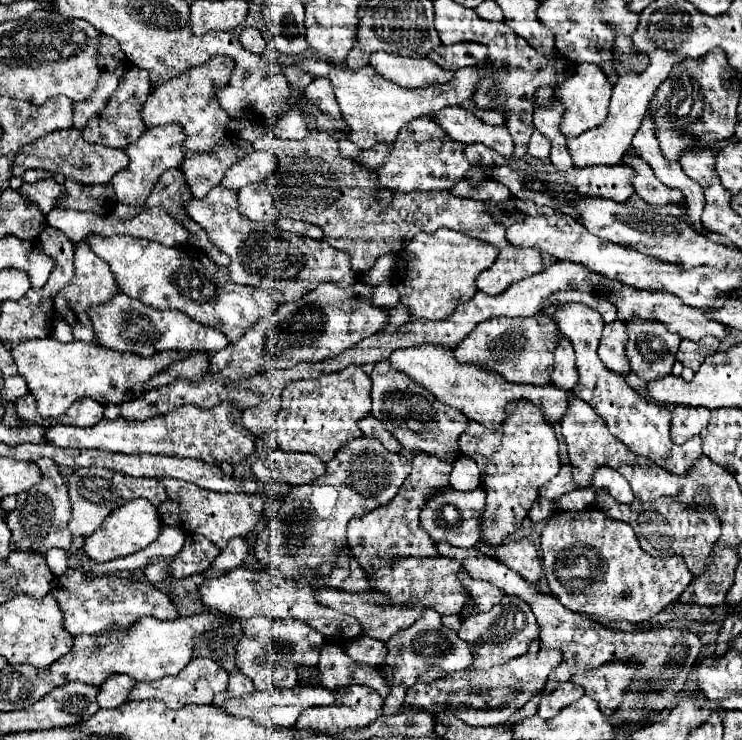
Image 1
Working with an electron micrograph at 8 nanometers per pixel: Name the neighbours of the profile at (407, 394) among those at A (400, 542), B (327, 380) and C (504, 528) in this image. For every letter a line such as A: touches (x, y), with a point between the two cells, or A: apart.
A: touches (435, 455)
B: touches (370, 395)
C: touches (459, 436)

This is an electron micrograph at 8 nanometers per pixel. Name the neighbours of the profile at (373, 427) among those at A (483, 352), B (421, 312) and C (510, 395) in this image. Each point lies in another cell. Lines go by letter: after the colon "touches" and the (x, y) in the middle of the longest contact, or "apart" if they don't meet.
A: apart
B: apart
C: apart

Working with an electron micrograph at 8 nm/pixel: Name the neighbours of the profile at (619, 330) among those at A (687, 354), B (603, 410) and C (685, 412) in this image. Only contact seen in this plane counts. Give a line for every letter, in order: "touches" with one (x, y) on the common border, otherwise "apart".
A: apart
B: touches (601, 359)
C: apart

